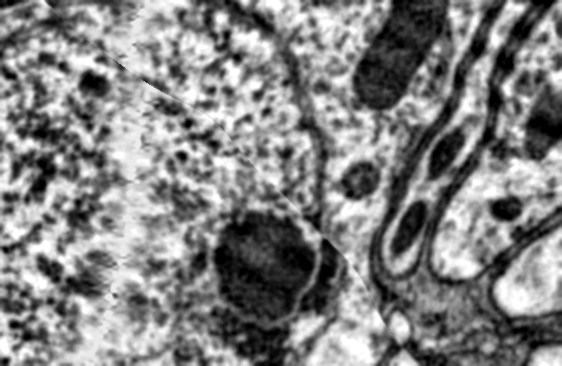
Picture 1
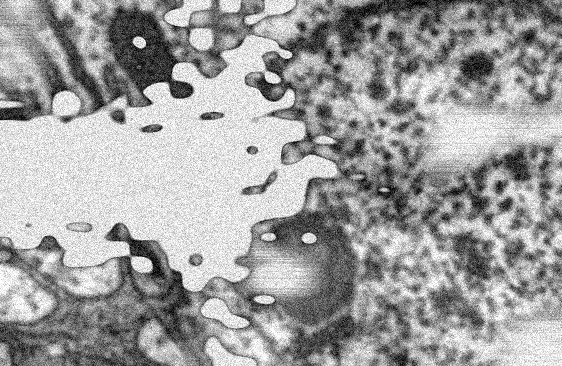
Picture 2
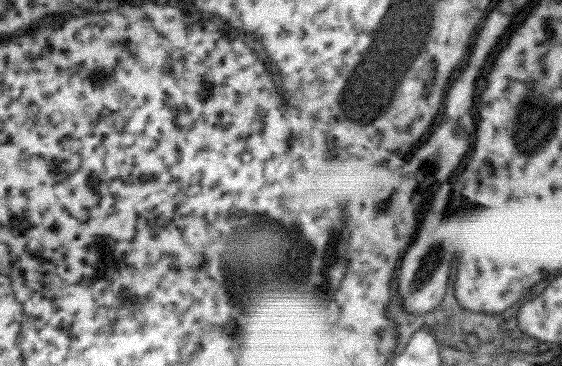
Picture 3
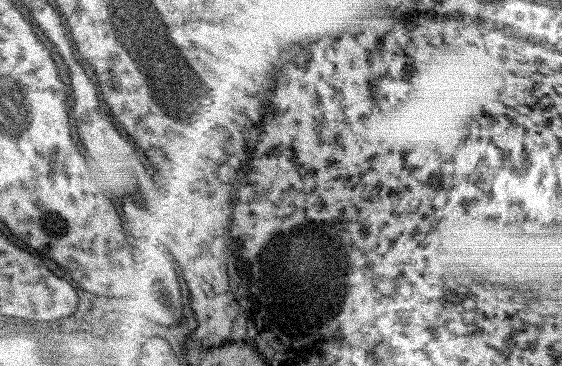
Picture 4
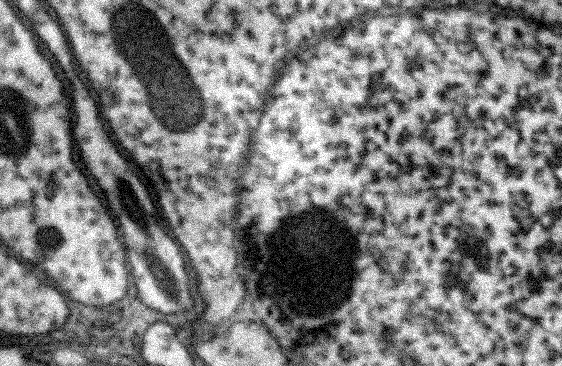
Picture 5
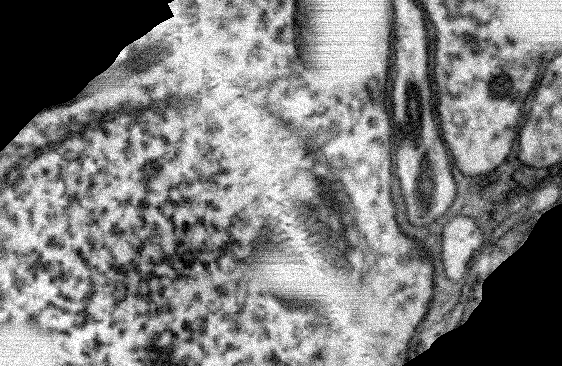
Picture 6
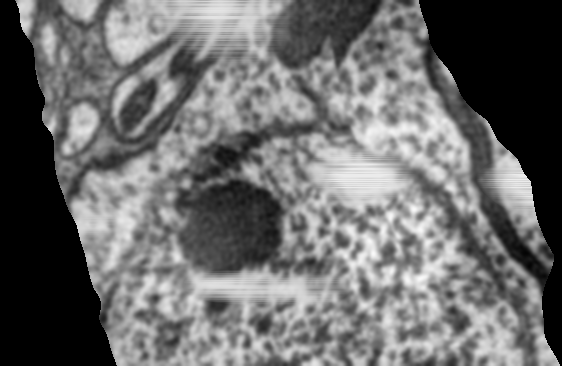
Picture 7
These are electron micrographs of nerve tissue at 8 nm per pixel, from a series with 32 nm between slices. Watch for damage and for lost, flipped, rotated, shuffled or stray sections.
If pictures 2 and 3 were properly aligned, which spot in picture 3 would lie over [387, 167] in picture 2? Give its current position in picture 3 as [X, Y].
[193, 167]

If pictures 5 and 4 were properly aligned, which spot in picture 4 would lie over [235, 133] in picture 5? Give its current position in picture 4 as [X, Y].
[233, 148]

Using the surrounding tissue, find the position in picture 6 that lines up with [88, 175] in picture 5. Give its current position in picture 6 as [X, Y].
[434, 53]

